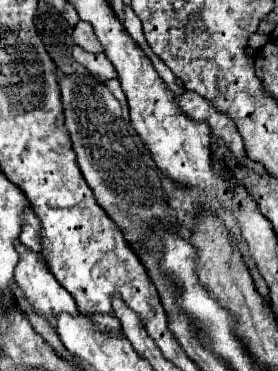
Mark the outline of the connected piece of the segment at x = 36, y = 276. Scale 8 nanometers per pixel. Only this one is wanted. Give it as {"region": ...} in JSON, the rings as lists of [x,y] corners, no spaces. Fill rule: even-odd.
{"region":[[[18,243],[18,253],[20,261],[16,265],[16,283],[24,291],[32,309],[50,325],[56,325],[60,313],[68,313],[72,317],[80,315],[72,295],[54,281],[50,269],[38,259],[38,255],[28,251],[22,243]]]}

